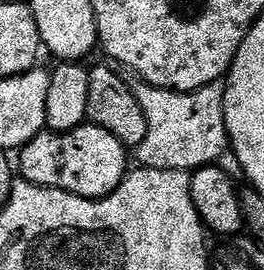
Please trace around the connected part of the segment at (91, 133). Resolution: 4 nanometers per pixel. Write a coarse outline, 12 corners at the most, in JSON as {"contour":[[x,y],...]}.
{"contour":[[85,123],[39,133],[18,173],[89,199],[119,188],[126,146]]}

